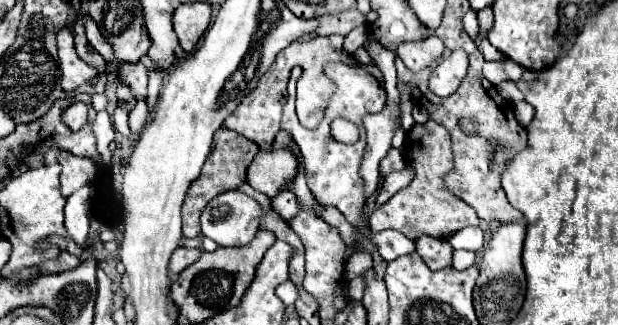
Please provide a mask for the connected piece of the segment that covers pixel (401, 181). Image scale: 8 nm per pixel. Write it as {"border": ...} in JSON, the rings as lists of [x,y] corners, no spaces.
{"border":[[[403,168],[399,172],[391,172],[383,178],[383,184],[381,184],[381,190],[379,190],[379,196],[377,196],[377,206],[385,204],[391,196],[395,196],[401,188],[409,186],[413,180],[413,168]]]}

